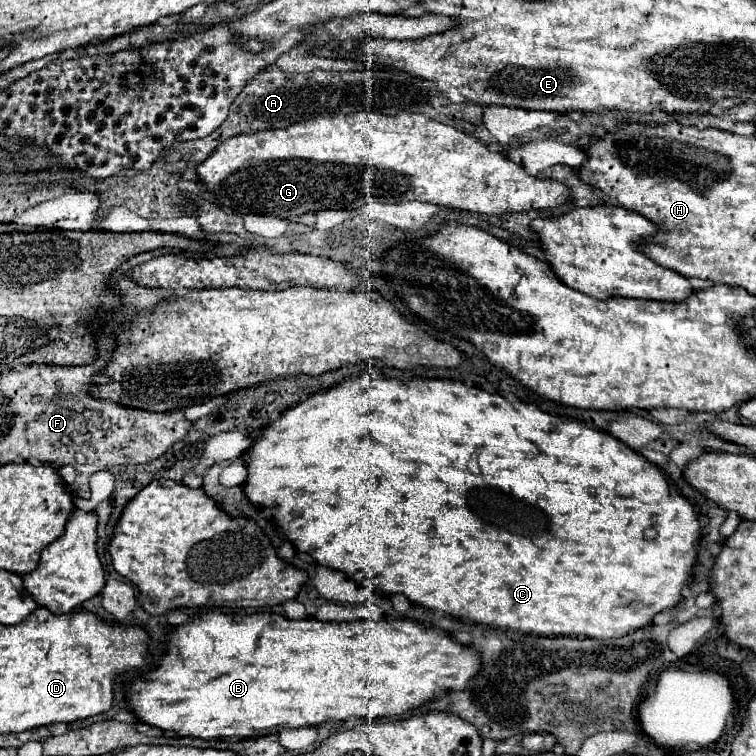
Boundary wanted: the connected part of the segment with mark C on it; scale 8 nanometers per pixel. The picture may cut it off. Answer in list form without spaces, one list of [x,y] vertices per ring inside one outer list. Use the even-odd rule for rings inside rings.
[[[367,366],[359,374],[352,374],[348,378],[344,378],[340,384],[330,386],[326,392],[316,392],[312,396],[308,396],[304,402],[288,408],[272,426],[258,430],[256,434],[250,432],[254,436],[254,444],[248,448],[248,478],[244,482],[244,492],[248,496],[248,500],[252,500],[252,504],[260,504],[260,506],[268,506],[274,508],[274,518],[276,524],[284,530],[284,534],[294,542],[294,546],[300,552],[310,554],[318,564],[328,566],[332,570],[344,572],[350,580],[364,584],[364,586],[378,586],[382,588],[386,594],[404,594],[410,602],[422,604],[426,608],[432,610],[442,610],[448,612],[450,616],[464,616],[470,618],[478,624],[488,624],[492,628],[504,628],[504,630],[518,630],[518,632],[534,632],[540,636],[550,636],[550,634],[560,634],[560,636],[588,636],[588,638],[598,638],[598,640],[606,640],[606,638],[620,638],[624,634],[628,634],[630,630],[638,630],[644,628],[648,624],[652,624],[652,618],[668,608],[678,606],[684,598],[682,598],[682,588],[688,584],[692,568],[698,560],[698,542],[702,538],[702,528],[700,528],[700,516],[698,512],[692,508],[690,502],[672,502],[674,498],[685,498],[678,492],[677,486],[670,482],[669,478],[656,466],[652,464],[648,458],[644,458],[640,452],[632,450],[630,446],[626,446],[624,442],[620,442],[618,438],[614,438],[612,434],[608,434],[606,430],[596,430],[596,428],[588,428],[586,424],[578,422],[578,420],[564,420],[560,416],[552,416],[548,412],[542,412],[536,404],[530,402],[508,402],[504,396],[500,394],[488,394],[486,390],[478,388],[478,386],[466,386],[464,382],[452,382],[452,380],[442,380],[442,378],[422,378],[422,376],[412,376],[412,378],[386,378],[378,368]],[[654,528],[658,532],[658,536],[654,540],[646,540],[644,538],[644,530]]]

